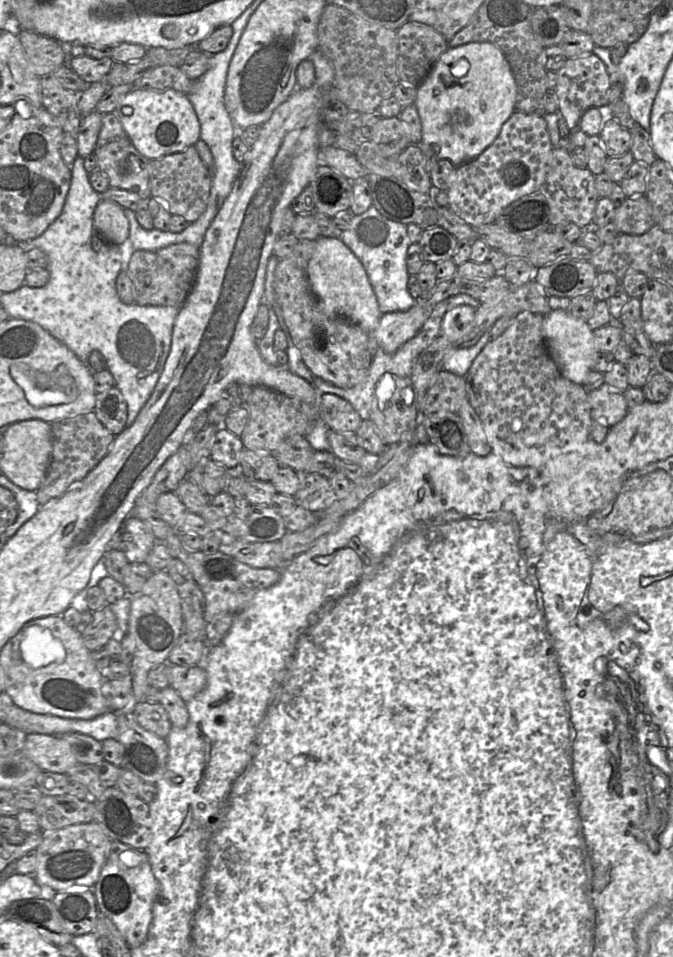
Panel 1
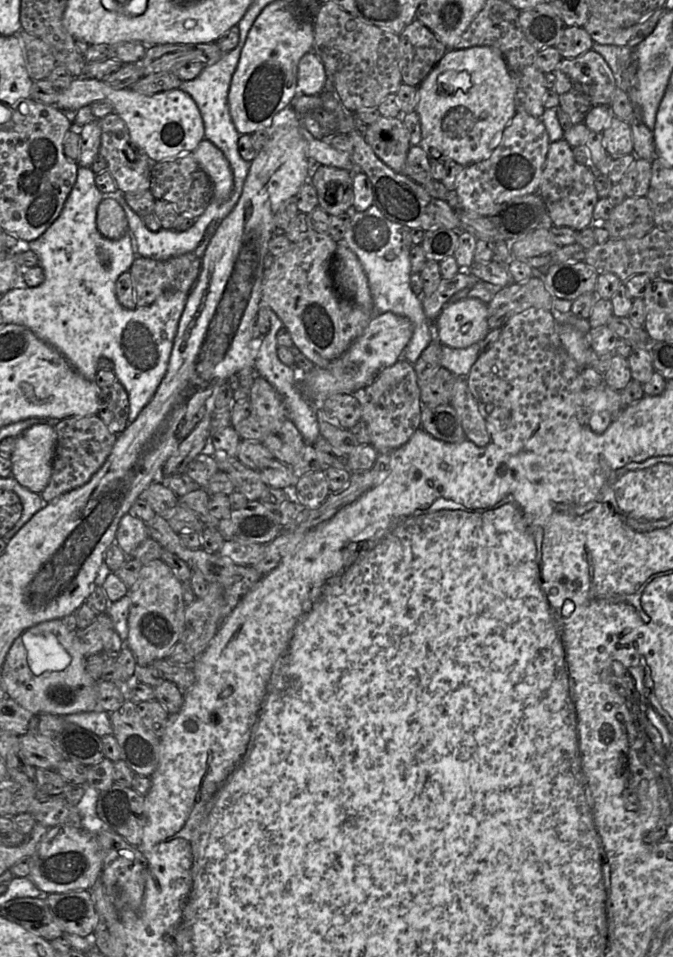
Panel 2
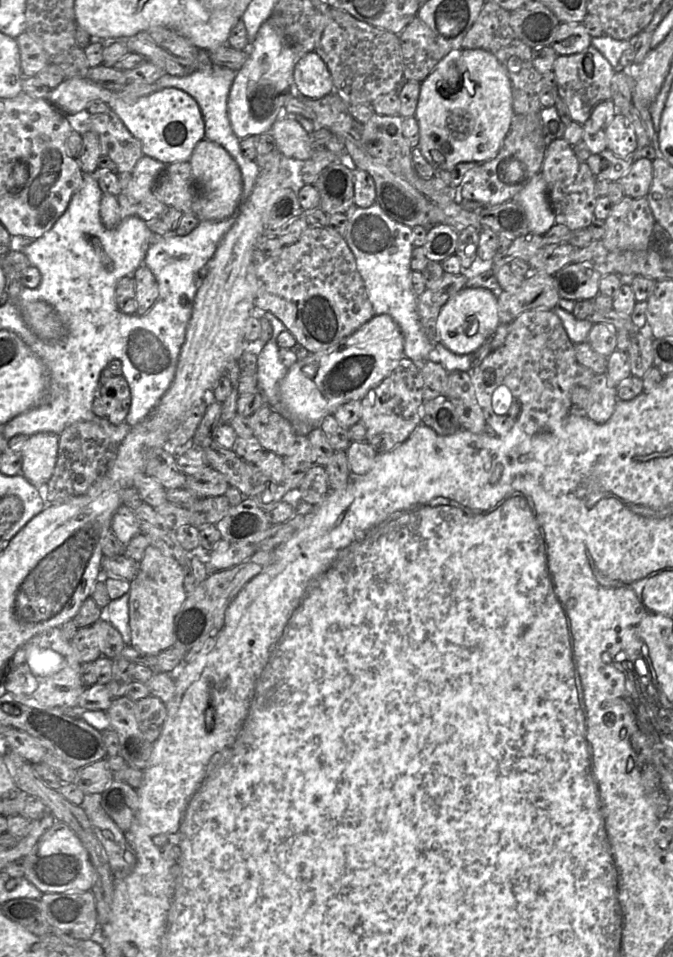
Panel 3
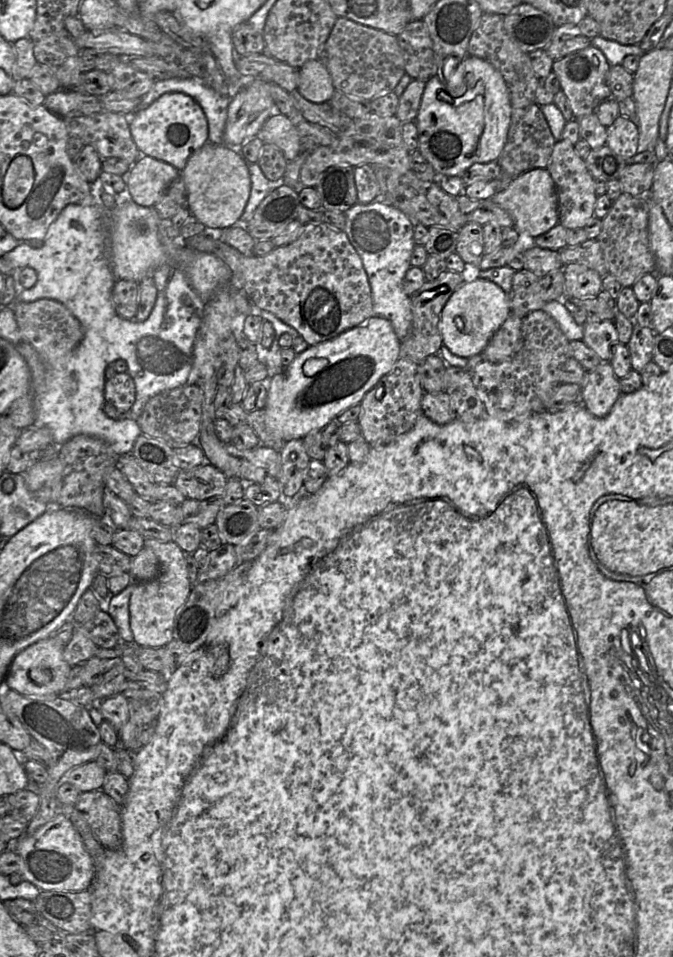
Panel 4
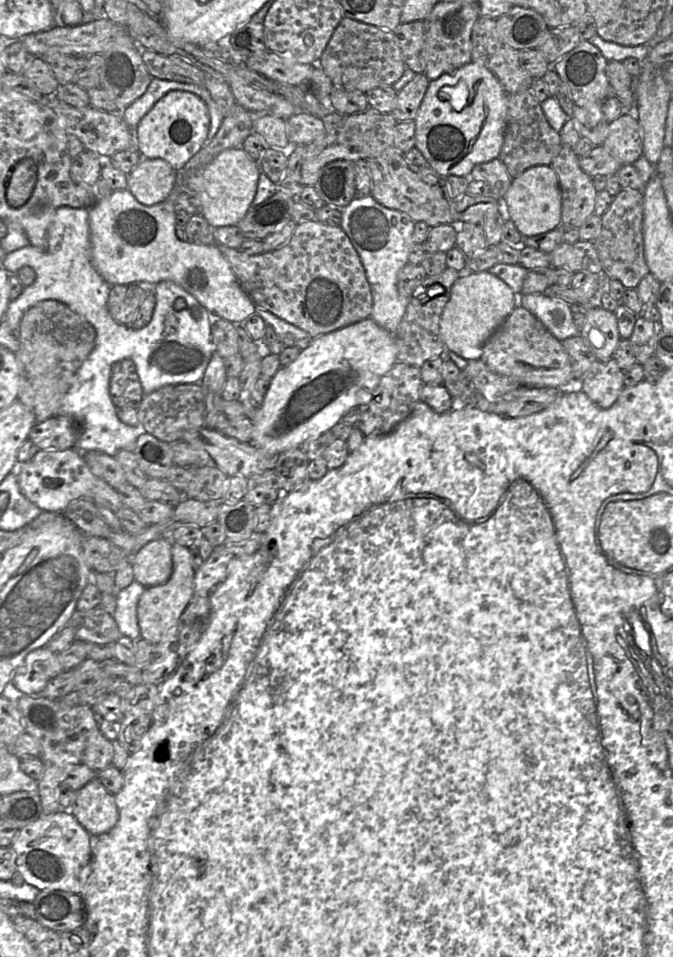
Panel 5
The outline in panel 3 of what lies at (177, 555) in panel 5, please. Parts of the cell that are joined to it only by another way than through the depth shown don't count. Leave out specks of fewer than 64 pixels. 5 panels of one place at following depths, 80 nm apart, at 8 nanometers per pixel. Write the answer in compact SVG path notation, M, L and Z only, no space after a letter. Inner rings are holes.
M149 545L139 563L137 575L130 581L129 628L130 645L146 655L157 655L174 643L174 617L184 603L187 593L183 584L184 571L173 558Z

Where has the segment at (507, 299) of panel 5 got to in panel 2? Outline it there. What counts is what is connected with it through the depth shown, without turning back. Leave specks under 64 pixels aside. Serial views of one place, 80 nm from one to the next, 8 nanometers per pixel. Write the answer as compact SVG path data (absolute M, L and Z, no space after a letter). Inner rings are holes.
M477 298L447 304L434 323L436 339L451 348L481 342L489 331L487 304Z

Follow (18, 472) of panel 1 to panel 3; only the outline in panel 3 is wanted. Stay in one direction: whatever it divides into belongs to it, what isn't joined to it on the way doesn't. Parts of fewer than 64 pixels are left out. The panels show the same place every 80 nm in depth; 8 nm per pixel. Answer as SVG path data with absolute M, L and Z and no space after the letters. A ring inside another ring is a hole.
M41 432L28 437L21 450L21 474L36 488L47 484L57 462L58 435Z

